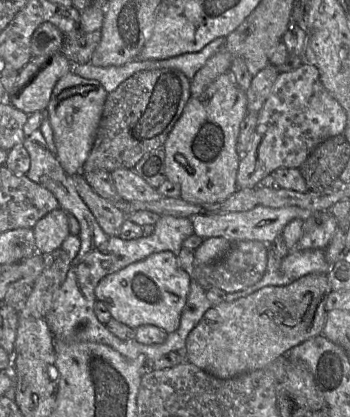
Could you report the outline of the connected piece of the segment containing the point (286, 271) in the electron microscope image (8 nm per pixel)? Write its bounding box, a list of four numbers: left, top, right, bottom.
[224,244,331,302]

